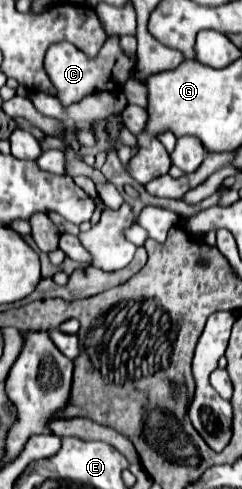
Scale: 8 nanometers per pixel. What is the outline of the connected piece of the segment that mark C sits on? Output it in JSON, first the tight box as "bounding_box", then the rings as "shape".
{"bounding_box":[45,36,137,106],"shape":[[[109,36],[105,46],[99,50],[99,54],[95,58],[85,56],[83,52],[79,52],[79,48],[75,48],[69,42],[53,44],[45,54],[45,70],[51,78],[51,82],[57,90],[57,98],[63,106],[81,102],[83,98],[93,96],[97,92],[114,92],[117,88],[123,90],[123,86],[129,82],[135,66],[137,66],[137,54],[127,54],[119,46],[119,36]]]}

